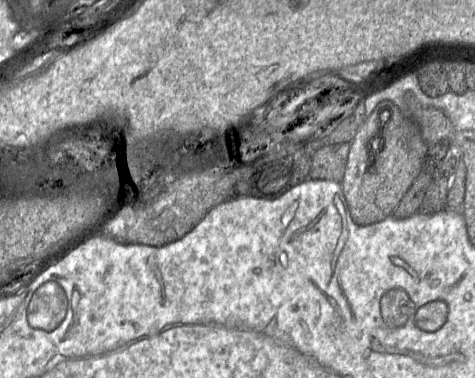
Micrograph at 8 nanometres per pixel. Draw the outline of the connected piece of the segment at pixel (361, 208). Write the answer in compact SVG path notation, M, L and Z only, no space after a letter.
M383 100L377 104L351 141L345 174L340 182L350 215L356 224L375 224L393 214L413 182L424 171L428 148L418 126L393 102Z

